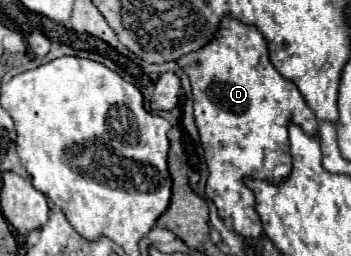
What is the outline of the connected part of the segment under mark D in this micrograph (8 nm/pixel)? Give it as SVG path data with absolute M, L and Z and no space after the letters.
M223 16L219 22L217 36L197 52L181 56L177 64L191 80L193 90L193 110L195 124L199 128L201 146L205 150L205 162L209 168L205 194L217 206L219 218L231 226L231 230L243 238L263 236L261 220L255 212L255 196L247 188L245 180L267 180L271 184L279 184L291 174L291 154L289 154L289 122L303 128L305 134L317 136L317 118L313 110L307 106L305 98L297 90L297 86L283 78L267 58L267 42L263 34L253 26L231 16Z

